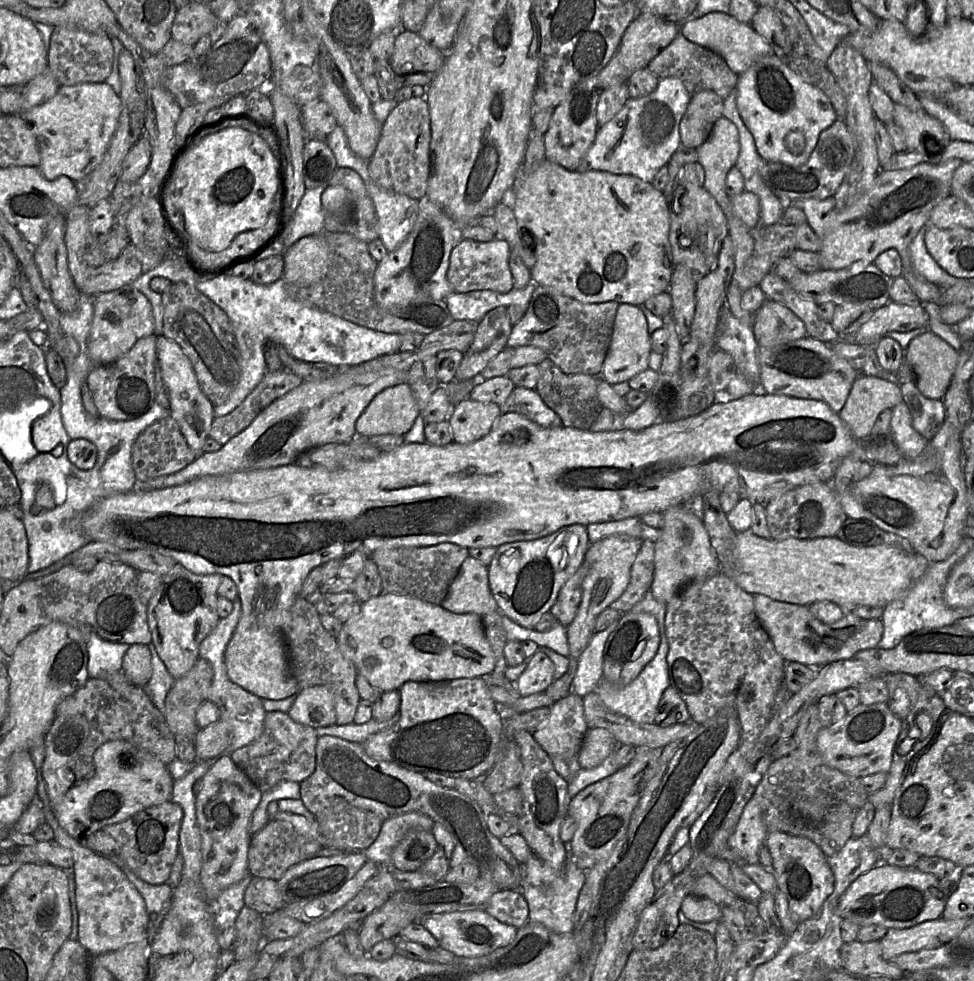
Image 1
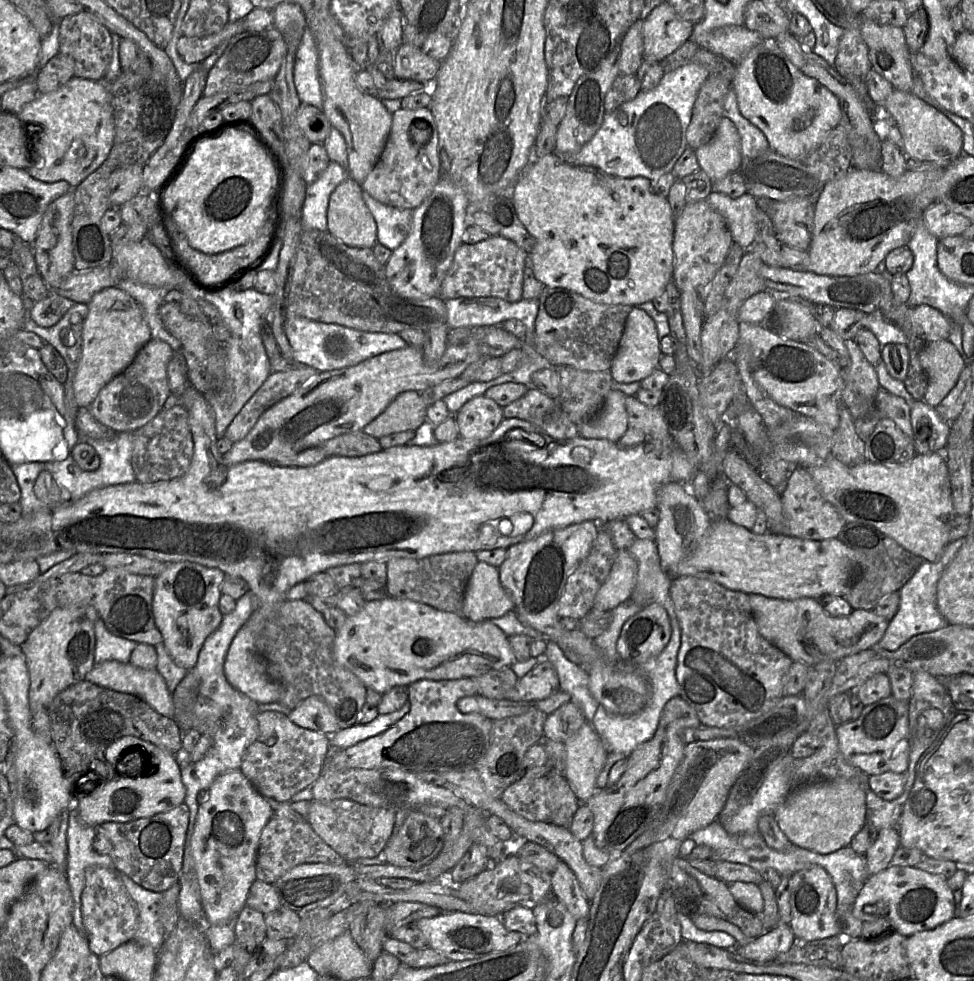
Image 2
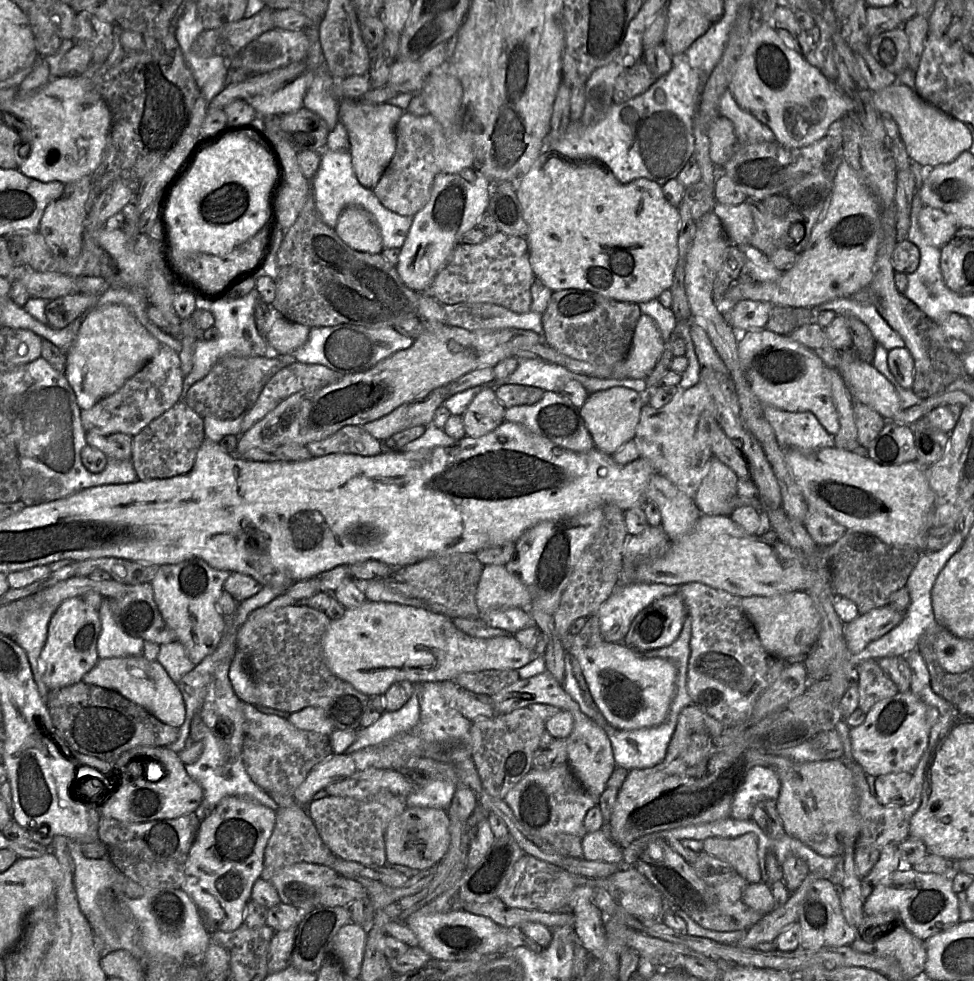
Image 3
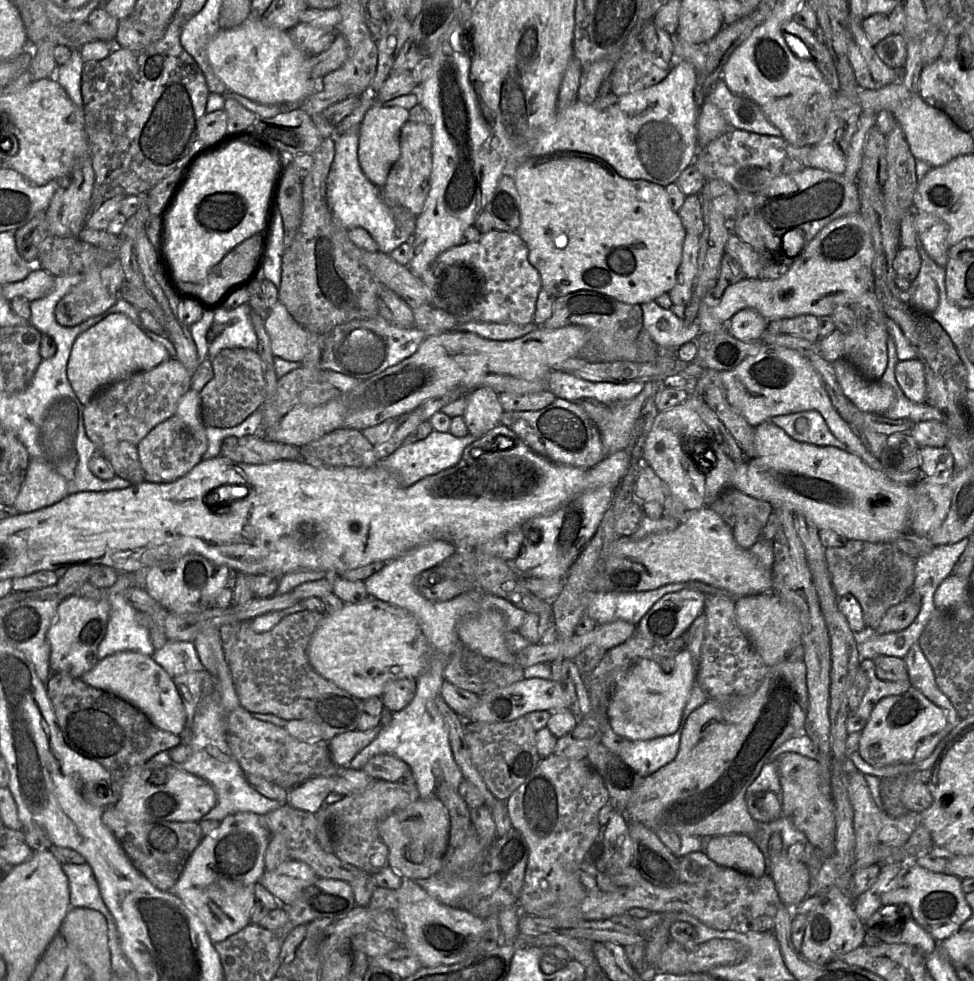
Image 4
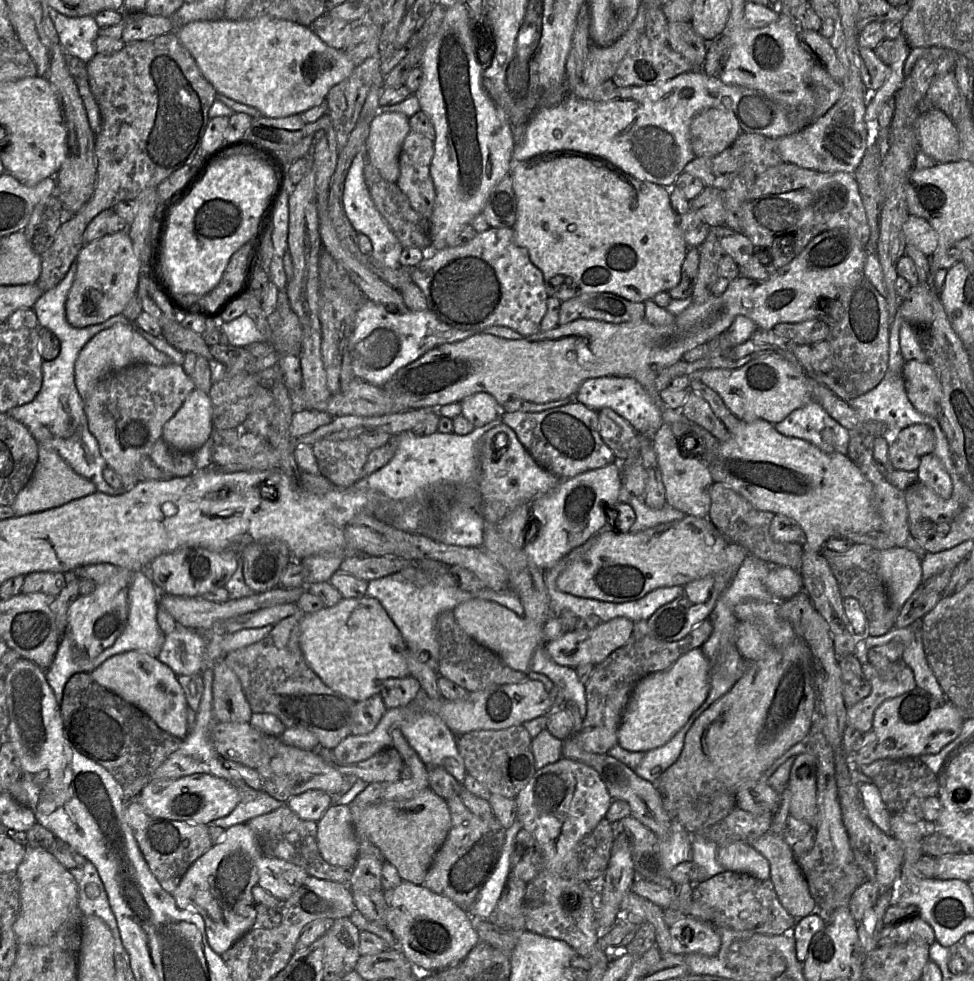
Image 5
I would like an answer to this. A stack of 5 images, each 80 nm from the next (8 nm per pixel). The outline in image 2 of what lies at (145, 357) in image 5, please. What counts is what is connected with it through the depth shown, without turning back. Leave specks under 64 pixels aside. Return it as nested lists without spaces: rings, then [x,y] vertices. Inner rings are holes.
[[[118,287],[105,288],[88,303],[88,316],[82,331],[82,353],[73,379],[79,408],[90,407],[99,391],[134,360],[137,352],[152,339],[143,308]]]

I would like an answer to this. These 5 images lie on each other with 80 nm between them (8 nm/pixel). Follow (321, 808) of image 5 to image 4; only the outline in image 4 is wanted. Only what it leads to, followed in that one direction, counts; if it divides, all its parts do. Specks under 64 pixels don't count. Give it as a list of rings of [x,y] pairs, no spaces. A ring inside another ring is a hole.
[[[314,776],[289,790],[286,803],[295,809],[315,814],[325,804],[331,792],[331,780],[326,776]]]

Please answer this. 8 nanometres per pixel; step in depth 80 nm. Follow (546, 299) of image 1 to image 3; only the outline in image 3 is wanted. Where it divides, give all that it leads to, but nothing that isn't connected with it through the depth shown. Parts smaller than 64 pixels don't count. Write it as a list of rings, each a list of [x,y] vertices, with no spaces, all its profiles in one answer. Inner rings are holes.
[[[579,289],[554,291],[542,314],[544,343],[573,359],[611,366],[624,362],[641,316],[639,305]]]

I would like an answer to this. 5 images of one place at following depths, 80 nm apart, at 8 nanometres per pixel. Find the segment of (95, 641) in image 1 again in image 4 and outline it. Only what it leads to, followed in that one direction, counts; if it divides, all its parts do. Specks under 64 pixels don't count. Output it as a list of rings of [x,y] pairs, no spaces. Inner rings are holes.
[[[120,573],[118,581],[108,590],[110,618],[104,639],[98,647],[98,660],[121,652],[133,651],[153,656],[156,652],[150,639],[150,630],[137,620],[136,609],[128,602],[126,591],[139,587],[133,573]]]

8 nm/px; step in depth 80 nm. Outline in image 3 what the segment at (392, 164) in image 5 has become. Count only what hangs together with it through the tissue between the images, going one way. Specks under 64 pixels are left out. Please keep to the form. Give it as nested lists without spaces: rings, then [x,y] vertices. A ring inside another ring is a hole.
[[[353,98],[338,101],[338,117],[348,133],[353,168],[364,187],[373,189],[393,158],[396,150],[395,128],[405,111],[387,103],[369,104]]]

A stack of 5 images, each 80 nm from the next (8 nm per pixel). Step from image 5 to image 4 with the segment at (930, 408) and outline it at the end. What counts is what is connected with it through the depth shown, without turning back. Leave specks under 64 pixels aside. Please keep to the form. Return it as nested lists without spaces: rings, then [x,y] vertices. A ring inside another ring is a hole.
[[[917,359],[899,360],[895,367],[896,380],[911,401],[926,402],[924,366]]]

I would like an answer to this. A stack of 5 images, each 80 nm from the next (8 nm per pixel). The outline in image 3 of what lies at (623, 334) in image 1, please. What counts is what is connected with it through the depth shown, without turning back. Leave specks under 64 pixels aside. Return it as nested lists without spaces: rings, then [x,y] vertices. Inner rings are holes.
[[[641,314],[624,360],[630,379],[646,379],[665,350],[665,341],[654,319]]]

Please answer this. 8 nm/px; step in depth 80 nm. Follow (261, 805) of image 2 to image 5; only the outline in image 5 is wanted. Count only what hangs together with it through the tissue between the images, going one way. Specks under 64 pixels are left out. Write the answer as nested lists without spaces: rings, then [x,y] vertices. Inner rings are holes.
[[[247,823],[229,827],[223,839],[199,857],[185,872],[176,889],[171,893],[181,907],[199,913],[204,922],[210,947],[219,955],[227,951],[237,940],[256,924],[256,904],[252,888],[258,883],[257,859],[262,855],[257,840]]]

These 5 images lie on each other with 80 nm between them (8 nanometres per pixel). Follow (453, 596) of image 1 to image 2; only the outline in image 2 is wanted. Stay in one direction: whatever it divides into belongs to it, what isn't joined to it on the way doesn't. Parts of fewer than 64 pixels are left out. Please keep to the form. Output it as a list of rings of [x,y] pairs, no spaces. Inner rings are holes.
[[[478,561],[468,581],[460,615],[471,621],[484,621],[501,617],[513,609],[514,603],[500,582],[498,567]]]

